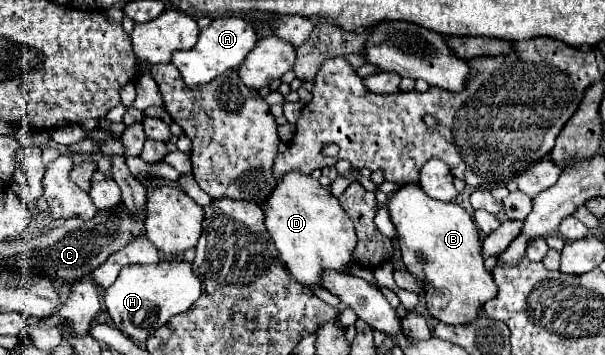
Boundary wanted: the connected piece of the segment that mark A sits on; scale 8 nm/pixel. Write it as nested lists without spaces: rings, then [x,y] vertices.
[[[240,17],[214,19],[206,29],[200,31],[200,39],[190,51],[176,51],[172,55],[172,63],[178,67],[186,85],[194,87],[194,85],[210,83],[214,77],[222,75],[224,71],[240,67],[240,63],[252,51],[256,41],[258,41],[256,31],[248,21],[244,21]]]

